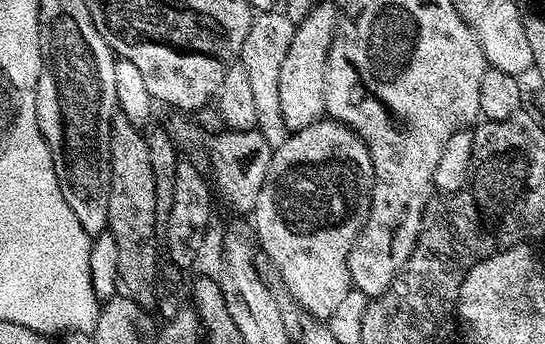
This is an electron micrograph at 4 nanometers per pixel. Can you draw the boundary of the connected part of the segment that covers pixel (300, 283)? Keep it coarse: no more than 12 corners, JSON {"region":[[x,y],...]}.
{"region":[[322,118],[273,150],[251,213],[285,291],[328,321],[373,163]]}

